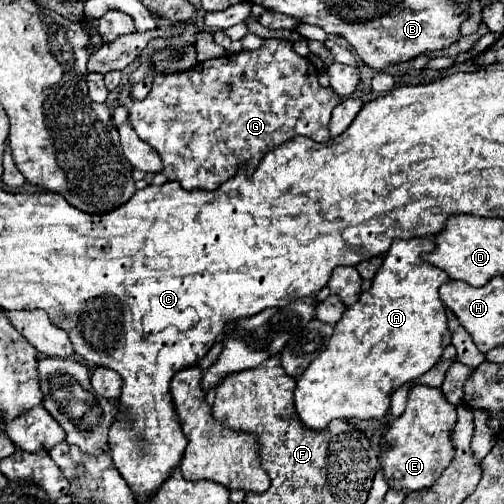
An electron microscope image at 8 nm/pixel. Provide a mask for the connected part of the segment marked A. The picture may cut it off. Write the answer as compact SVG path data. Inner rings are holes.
M430 238L394 240L370 290L344 310L328 346L300 374L294 406L308 430L322 432L338 418L382 418L390 408L392 392L400 384L426 374L442 358L444 346L450 344L450 330L438 288L450 278L444 270L420 258L422 252L432 248Z

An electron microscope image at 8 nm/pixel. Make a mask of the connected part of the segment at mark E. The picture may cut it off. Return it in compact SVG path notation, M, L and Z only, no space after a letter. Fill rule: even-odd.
M414 386L408 392L408 406L402 416L394 418L382 438L382 444L388 444L386 450L380 450L380 470L394 490L422 490L430 488L454 456L450 442L452 424L456 422L456 406L448 404L440 388Z

